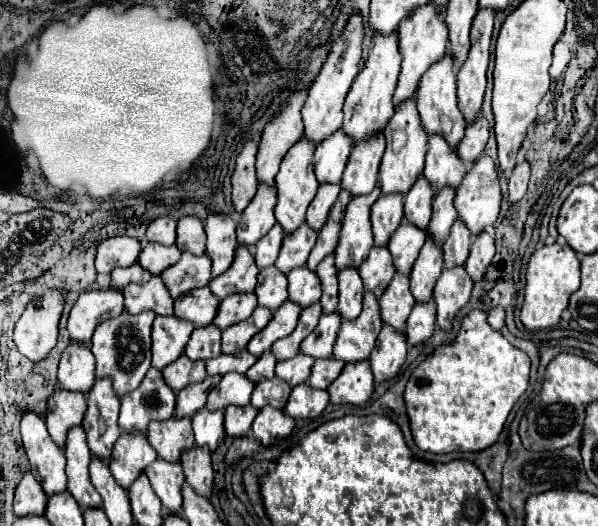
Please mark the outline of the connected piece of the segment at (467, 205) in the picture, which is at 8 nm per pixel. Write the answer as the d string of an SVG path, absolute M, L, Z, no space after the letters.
M482 155L464 177L454 199L458 217L468 227L472 239L496 223L500 201L502 193L494 161L488 155Z

